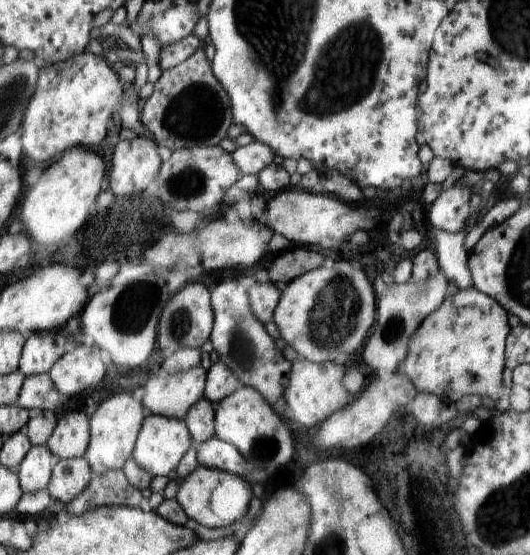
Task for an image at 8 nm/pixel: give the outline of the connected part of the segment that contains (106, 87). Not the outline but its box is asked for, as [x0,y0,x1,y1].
[23,53,124,166]

